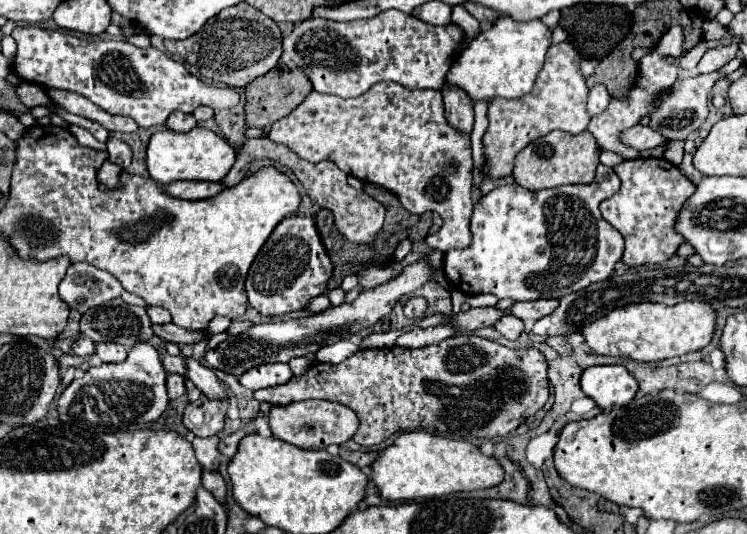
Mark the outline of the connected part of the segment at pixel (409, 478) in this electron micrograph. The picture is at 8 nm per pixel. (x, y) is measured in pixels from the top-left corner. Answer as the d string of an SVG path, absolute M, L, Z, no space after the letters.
M405 431L371 465L373 483L387 501L413 501L449 495L455 491L489 489L503 481L505 471L495 457L487 457L469 441L447 439L429 431Z

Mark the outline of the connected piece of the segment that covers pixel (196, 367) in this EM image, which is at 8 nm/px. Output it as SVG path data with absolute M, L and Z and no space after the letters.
M187 357L187 379L191 379L207 397L219 397L219 399L227 399L227 393L223 391L223 387L219 385L219 379L215 377L213 369L201 365L199 361L195 361L193 357Z

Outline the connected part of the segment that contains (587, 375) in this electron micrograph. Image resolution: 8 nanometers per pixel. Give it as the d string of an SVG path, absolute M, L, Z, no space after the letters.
M623 365L589 367L581 375L581 389L605 411L627 405L637 393L637 381Z

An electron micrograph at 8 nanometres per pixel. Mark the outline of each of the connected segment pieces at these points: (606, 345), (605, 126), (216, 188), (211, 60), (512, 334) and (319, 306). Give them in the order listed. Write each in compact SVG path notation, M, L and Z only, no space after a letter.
M683 301L677 305L635 303L619 307L583 329L587 347L597 355L613 355L643 363L681 357L707 347L715 333L715 309L705 301Z
M673 25L657 43L655 47L651 49L651 53L647 53L641 61L639 61L639 71L637 71L637 77L635 77L635 83L631 87L631 91L627 93L627 97L619 99L619 97L611 97L607 109L599 115L595 115L587 127L587 131L597 139L597 145L605 151L611 151L611 153L617 153L621 155L623 159L639 159L641 153L637 153L635 149L631 149L629 145L625 145L621 141L621 133L627 131L629 127L635 127L643 117L651 115L665 93L669 93L679 77L679 71L681 71L681 65L677 63L669 63L667 57L673 57L673 59L681 59L685 55L685 29L679 27L679 25Z
M175 181L165 185L167 195L185 201L201 201L201 199L215 197L221 189L223 189L221 181Z
M239 3L209 19L209 23L189 39L165 39L165 49L167 53L181 57L189 65L197 67L201 75L215 85L239 89L247 87L253 79L269 73L277 65L281 57L281 31L255 7L249 3Z
M509 315L509 317L501 319L501 321L495 325L495 329L497 329L505 339L509 339L509 341L517 341L517 339L521 337L521 333L525 331L525 325L523 325L521 319Z
M323 293L323 295L315 297L315 299L309 303L309 311L313 311L313 313L323 313L323 311L329 309L329 305L331 305L331 301L329 301L327 293Z

